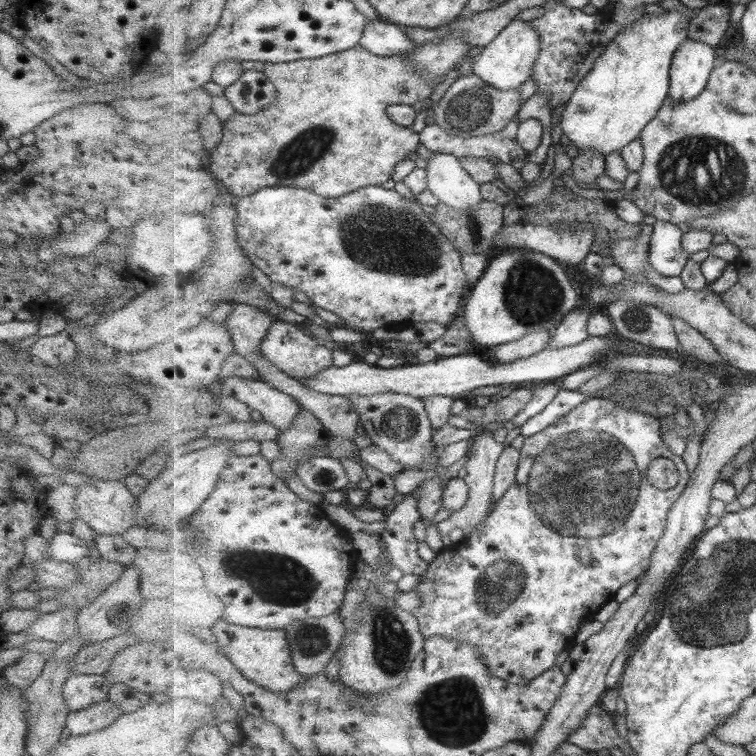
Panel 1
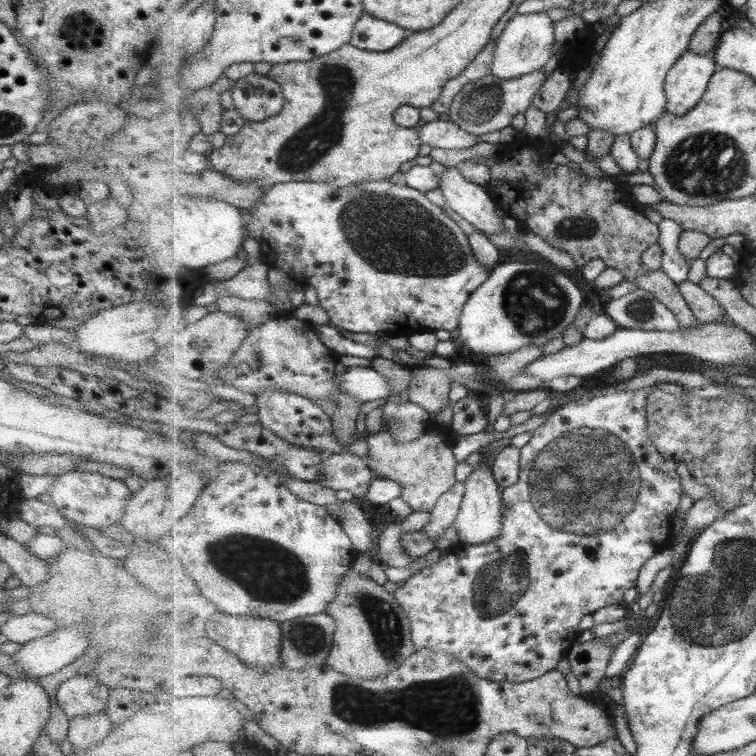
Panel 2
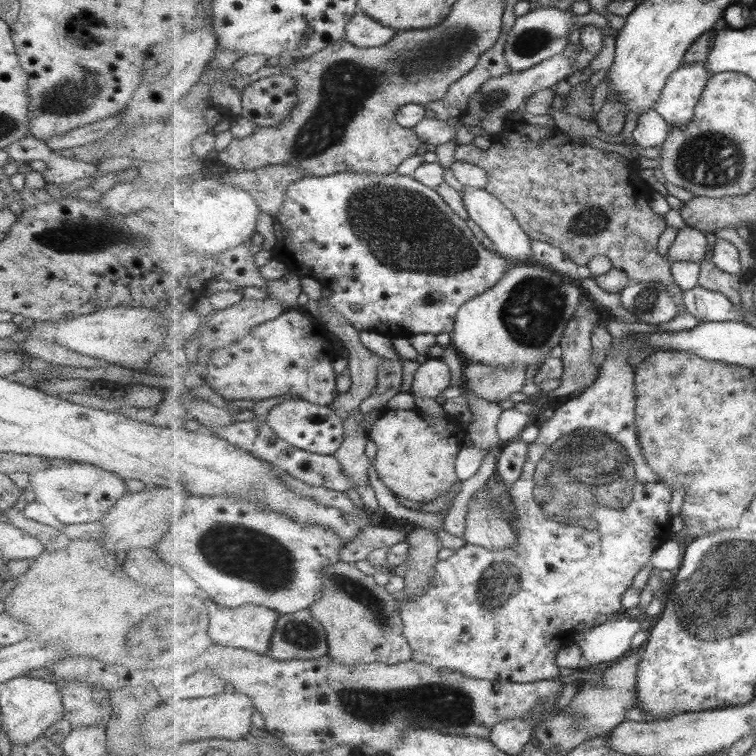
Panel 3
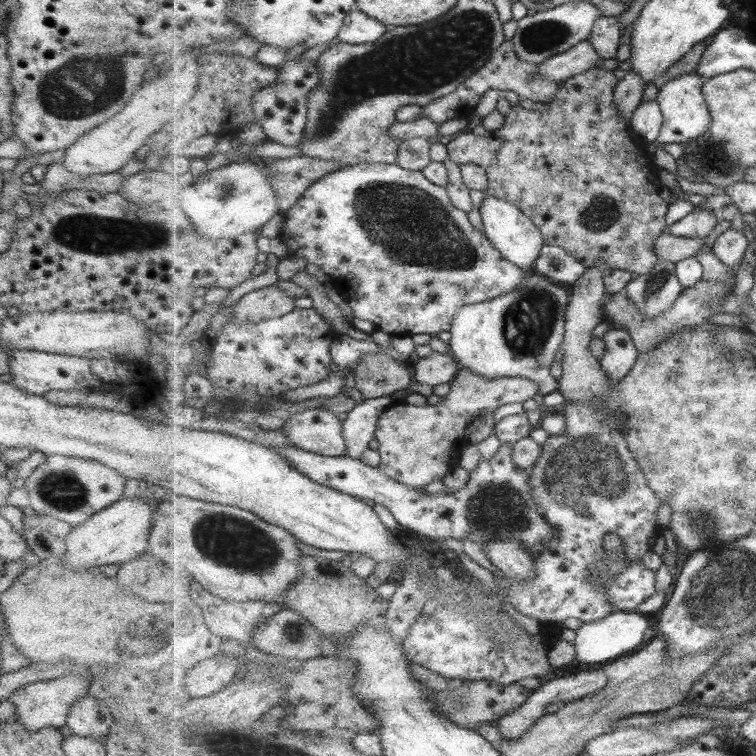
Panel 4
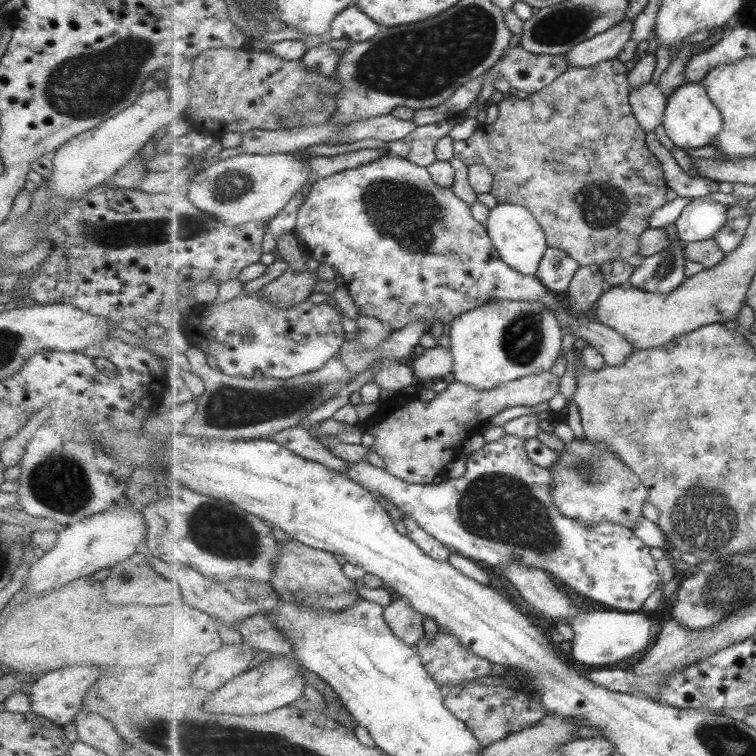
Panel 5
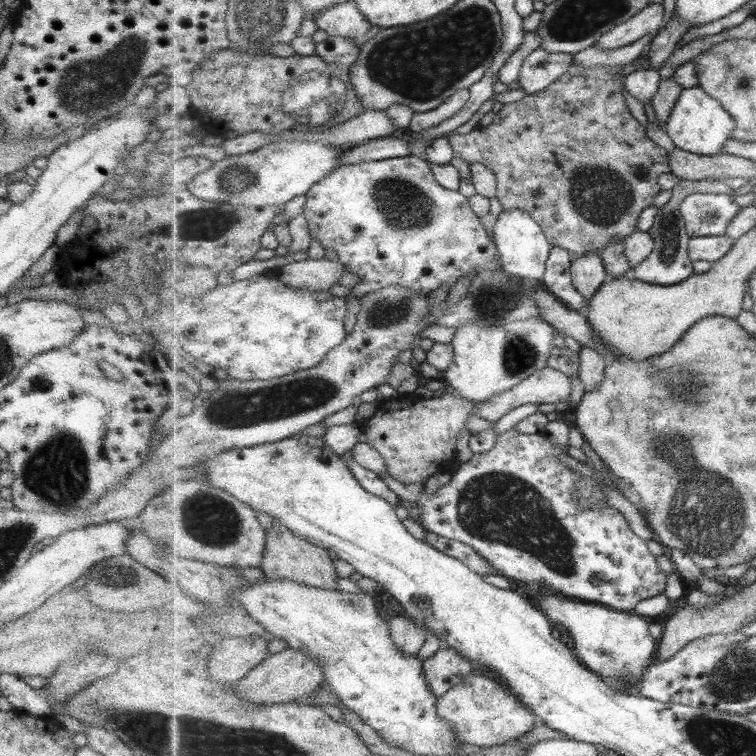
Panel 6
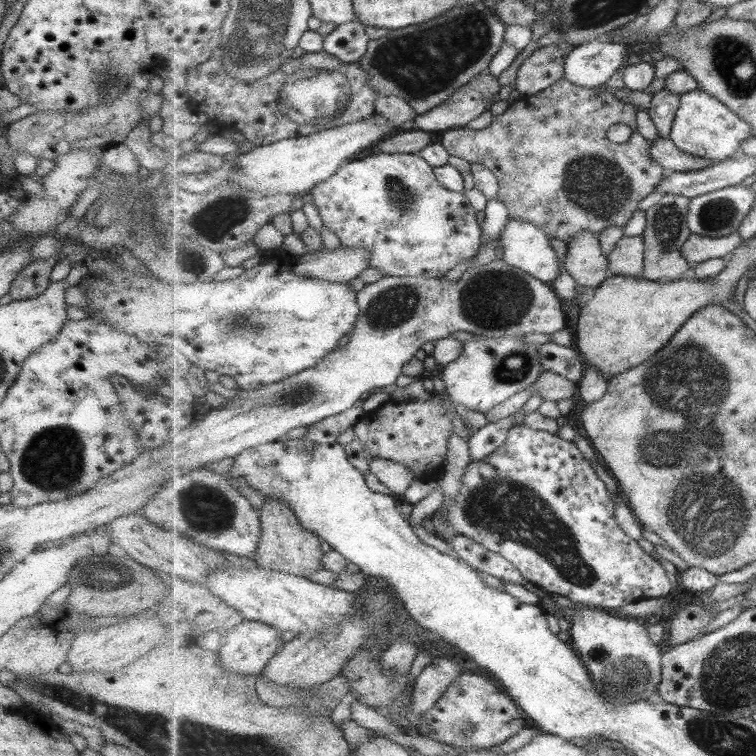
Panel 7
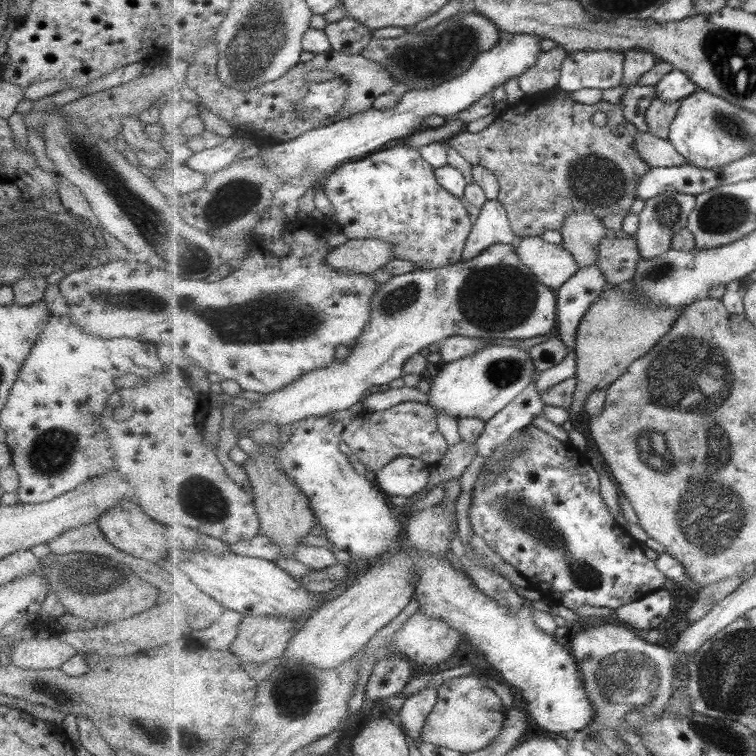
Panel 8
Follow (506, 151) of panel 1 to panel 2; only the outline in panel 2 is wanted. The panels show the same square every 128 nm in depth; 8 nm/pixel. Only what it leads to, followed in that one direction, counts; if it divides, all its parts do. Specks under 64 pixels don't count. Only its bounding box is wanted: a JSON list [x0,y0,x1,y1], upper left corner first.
[417,116,480,150]

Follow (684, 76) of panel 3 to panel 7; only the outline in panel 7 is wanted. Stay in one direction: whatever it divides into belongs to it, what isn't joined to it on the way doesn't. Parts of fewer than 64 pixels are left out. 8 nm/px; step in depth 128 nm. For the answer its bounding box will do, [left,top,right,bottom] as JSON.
[668,88,753,162]

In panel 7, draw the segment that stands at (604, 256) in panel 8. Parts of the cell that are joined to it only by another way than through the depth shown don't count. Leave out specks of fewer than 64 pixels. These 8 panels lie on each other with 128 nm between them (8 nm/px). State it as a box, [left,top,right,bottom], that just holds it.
[608,235,645,279]

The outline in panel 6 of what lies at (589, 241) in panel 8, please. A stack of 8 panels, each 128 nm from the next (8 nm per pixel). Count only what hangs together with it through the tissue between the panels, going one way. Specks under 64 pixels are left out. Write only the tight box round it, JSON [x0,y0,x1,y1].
[571,251,607,302]

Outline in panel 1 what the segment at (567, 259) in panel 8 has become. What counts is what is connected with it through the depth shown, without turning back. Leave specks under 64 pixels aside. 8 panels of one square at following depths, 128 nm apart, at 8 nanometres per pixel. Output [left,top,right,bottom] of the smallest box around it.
[426,153,483,211]

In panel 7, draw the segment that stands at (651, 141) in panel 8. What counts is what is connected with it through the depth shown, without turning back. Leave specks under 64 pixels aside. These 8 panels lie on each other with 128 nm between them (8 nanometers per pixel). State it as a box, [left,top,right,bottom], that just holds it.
[653,137,718,172]

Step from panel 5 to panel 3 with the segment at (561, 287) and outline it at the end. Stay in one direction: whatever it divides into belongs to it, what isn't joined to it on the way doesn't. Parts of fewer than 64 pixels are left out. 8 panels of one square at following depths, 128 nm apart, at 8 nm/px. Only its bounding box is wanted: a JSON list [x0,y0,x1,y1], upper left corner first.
[531,239,593,283]

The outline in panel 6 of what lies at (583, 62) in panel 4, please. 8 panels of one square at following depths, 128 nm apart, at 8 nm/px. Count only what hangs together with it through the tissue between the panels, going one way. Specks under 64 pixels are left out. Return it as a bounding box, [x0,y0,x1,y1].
[594,3,665,50]

